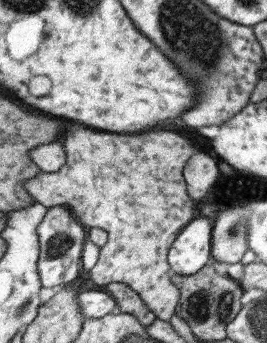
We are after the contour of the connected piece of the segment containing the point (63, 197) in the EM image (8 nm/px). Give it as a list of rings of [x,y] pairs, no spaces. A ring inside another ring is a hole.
[[[77,124],[74,128],[64,131],[62,133],[62,142],[67,159],[65,165],[56,172],[40,172],[30,178],[23,187],[27,189],[27,193],[33,196],[36,201],[43,204],[46,207],[53,207],[63,205],[71,208],[75,214],[80,217],[82,225],[87,228],[100,228],[107,232],[107,241],[102,248],[99,248],[99,259],[97,263],[89,271],[92,282],[98,285],[107,285],[110,283],[124,283],[127,284],[136,294],[140,295],[140,298],[146,303],[146,306],[154,312],[158,319],[169,322],[172,315],[175,314],[179,300],[180,289],[171,281],[175,272],[170,268],[167,261],[168,249],[173,243],[173,239],[178,236],[178,233],[186,226],[190,224],[192,220],[196,218],[198,212],[196,212],[197,202],[186,194],[186,182],[184,182],[184,176],[182,176],[182,170],[184,170],[184,164],[186,160],[196,153],[196,148],[180,134],[174,134],[174,132],[168,132],[168,130],[156,130],[156,132],[144,132],[144,134],[112,134],[112,132],[96,132],[96,130],[88,127],[84,128],[81,124]]]

